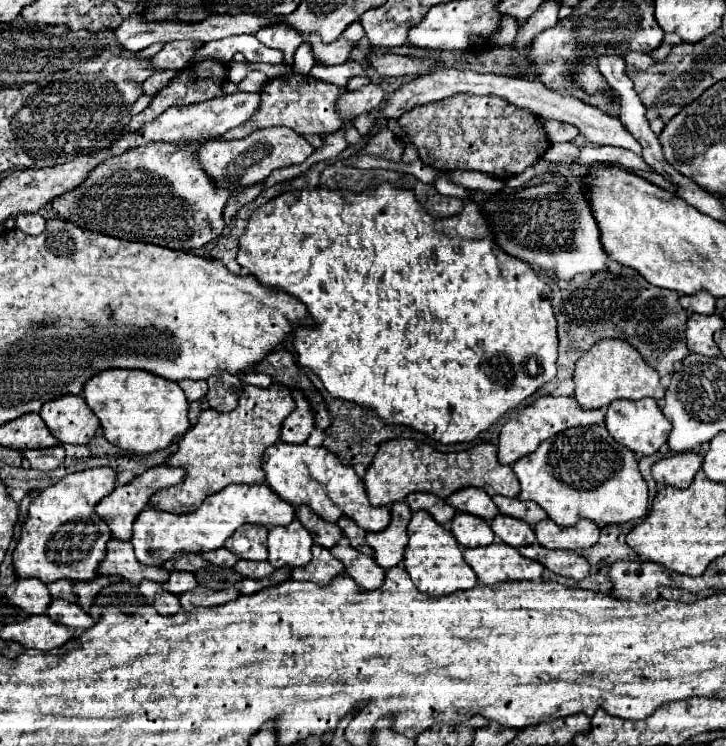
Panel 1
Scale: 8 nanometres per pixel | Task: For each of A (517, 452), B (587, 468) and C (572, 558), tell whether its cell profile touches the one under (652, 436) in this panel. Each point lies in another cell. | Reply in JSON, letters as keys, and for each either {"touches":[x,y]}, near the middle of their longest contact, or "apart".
{"A":{"touches":[604,416]},"B":{"touches":[619,443]},"C":"apart"}

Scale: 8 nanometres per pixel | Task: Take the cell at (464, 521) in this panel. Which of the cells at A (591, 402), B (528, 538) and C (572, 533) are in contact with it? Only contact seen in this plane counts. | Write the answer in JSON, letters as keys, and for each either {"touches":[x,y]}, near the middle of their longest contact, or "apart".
{"A":"apart","B":{"touches":[491,530]},"C":"apart"}

